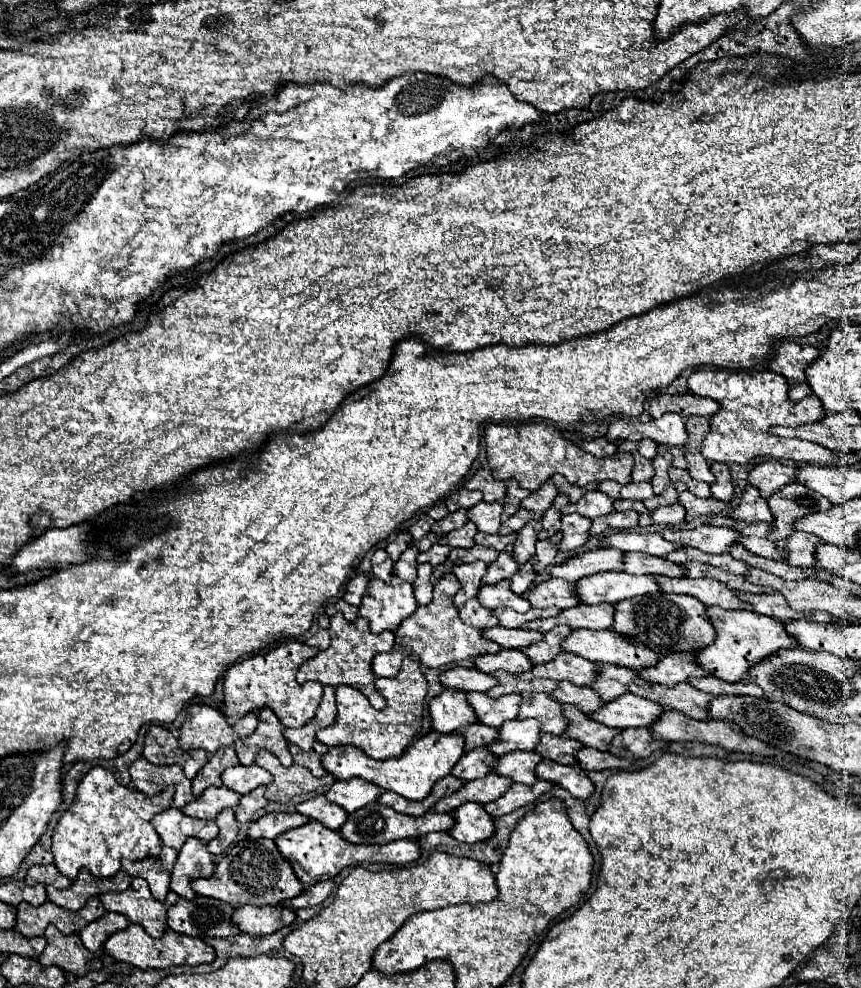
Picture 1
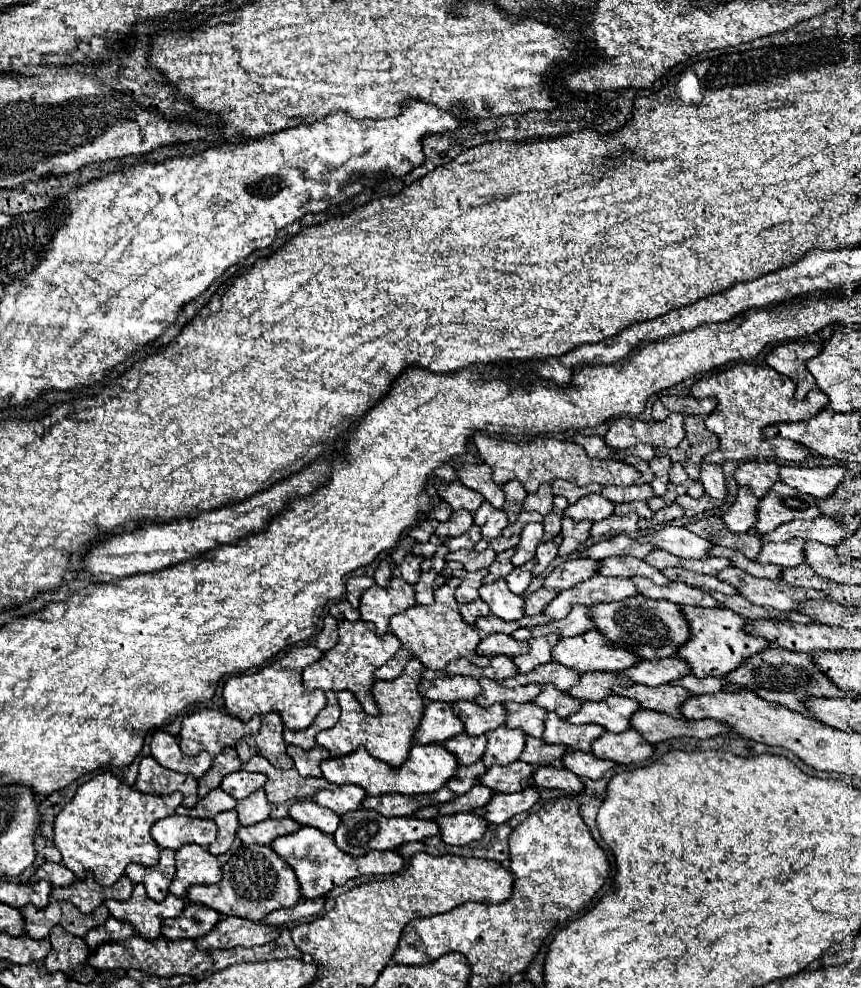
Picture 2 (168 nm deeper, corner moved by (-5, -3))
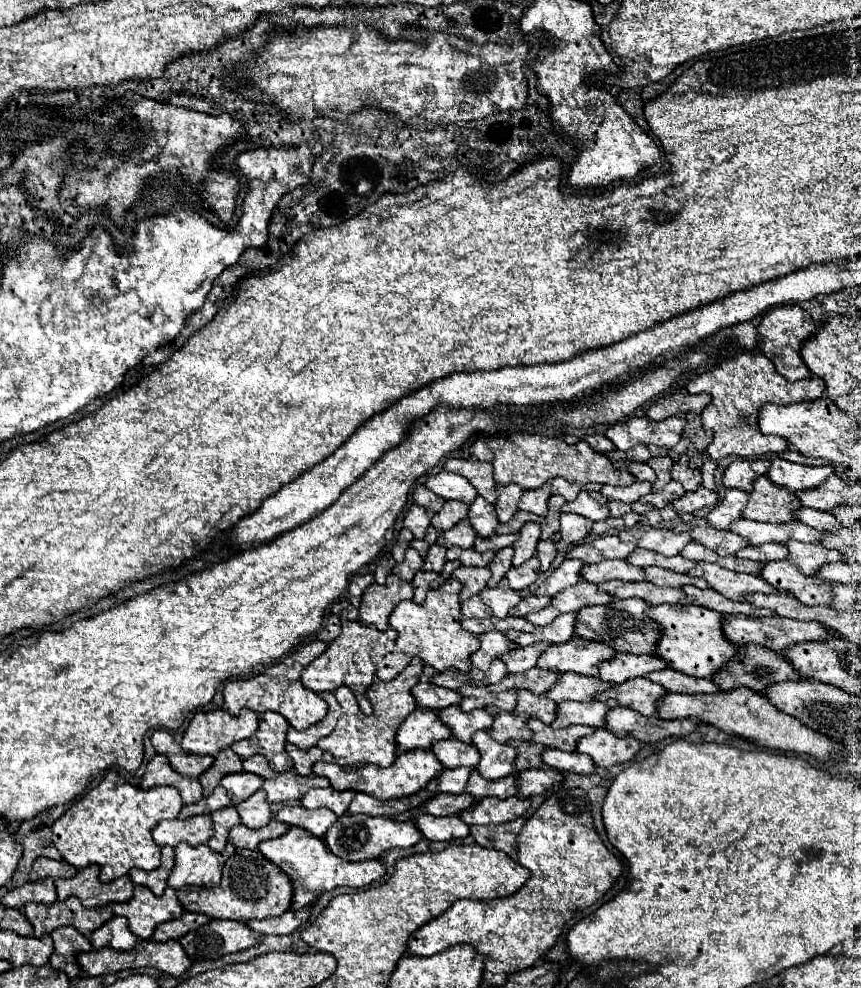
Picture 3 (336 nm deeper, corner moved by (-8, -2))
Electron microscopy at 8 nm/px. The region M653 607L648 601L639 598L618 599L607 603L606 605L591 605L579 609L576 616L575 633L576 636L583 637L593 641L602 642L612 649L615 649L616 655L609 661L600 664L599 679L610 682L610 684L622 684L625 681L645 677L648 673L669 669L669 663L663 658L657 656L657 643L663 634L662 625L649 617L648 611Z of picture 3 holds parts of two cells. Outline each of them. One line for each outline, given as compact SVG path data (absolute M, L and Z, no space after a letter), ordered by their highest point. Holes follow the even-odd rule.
M639 598L618 599L607 603L606 605L591 605L579 609L576 616L575 633L576 636L583 637L583 639L589 639L593 641L602 642L608 645L612 649L615 649L619 654L656 654L657 643L660 641L660 637L663 634L662 625L657 621L654 621L649 617L648 611L653 607L648 601L643 601Z
M616 652L615 657L600 664L599 679L610 684L622 684L663 669L669 669L669 663L657 654L633 655Z

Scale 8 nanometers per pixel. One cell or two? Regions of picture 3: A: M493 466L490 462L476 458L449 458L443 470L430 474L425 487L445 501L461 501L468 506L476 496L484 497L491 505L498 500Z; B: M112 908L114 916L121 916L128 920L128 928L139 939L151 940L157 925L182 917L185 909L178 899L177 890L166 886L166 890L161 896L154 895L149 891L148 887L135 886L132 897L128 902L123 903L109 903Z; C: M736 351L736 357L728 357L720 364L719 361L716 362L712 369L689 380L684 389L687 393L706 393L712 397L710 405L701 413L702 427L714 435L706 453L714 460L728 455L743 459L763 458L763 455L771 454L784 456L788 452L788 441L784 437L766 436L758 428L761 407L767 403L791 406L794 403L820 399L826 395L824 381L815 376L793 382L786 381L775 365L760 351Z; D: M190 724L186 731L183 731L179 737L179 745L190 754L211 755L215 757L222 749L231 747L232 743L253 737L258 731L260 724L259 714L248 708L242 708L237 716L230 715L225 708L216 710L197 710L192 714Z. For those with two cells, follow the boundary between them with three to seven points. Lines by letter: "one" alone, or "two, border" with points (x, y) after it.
A: two, border (443, 470), (459, 473), (472, 485), (478, 495)
B: one
C: one
D: one

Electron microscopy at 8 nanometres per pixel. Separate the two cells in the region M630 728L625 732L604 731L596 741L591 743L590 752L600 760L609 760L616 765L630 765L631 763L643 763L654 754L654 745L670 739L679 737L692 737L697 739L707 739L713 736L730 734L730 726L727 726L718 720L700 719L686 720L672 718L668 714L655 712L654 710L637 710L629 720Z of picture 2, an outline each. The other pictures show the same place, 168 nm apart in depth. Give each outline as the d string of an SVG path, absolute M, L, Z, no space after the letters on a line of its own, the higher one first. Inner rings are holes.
M644 709L633 713L629 725L633 730L637 730L637 733L641 734L646 742L652 745L679 737L707 739L730 734L731 731L730 726L718 720L676 719L662 712Z
M630 727L625 732L604 731L591 743L590 752L600 760L609 760L616 765L630 765L648 760L654 754L654 747Z

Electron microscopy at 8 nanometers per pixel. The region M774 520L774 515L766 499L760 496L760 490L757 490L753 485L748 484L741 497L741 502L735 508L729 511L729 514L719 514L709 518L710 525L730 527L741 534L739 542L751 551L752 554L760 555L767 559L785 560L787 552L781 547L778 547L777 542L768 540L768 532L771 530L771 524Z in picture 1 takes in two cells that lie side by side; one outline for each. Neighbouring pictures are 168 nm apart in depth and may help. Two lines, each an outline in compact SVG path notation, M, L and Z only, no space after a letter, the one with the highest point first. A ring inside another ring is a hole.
M748 484L741 497L741 502L735 508L729 511L732 519L741 520L741 522L765 522L772 524L774 515L766 499L760 496L760 490L753 485Z
M719 514L711 516L708 524L736 530L737 534L741 534L739 542L752 554L774 560L785 560L787 557L787 552L778 547L777 542L768 540L768 532L771 530L770 523L741 522L741 520L732 519L730 514Z

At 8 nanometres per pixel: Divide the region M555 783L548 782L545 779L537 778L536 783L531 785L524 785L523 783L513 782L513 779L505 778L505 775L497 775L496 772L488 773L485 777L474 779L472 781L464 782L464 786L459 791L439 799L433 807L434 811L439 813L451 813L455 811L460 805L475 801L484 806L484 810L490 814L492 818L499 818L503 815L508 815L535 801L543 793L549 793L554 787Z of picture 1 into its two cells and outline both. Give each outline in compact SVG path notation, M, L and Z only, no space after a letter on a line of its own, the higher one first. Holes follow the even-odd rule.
M496 772L488 773L485 777L464 782L459 791L439 799L433 807L439 813L451 813L460 805L475 801L483 806L502 797L509 787L513 785L513 779L505 778L505 775L497 775Z
M537 778L536 783L524 785L523 783L513 782L508 791L491 803L484 805L484 810L492 818L499 818L508 815L535 801L543 793L549 793L555 783L548 782L545 779Z

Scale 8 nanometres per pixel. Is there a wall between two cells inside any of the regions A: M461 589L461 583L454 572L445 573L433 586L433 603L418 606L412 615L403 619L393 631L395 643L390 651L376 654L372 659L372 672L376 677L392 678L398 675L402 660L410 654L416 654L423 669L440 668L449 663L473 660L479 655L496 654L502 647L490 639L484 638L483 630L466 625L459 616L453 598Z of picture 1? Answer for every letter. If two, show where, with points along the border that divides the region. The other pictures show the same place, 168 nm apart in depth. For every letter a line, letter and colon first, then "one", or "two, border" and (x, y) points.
A: one

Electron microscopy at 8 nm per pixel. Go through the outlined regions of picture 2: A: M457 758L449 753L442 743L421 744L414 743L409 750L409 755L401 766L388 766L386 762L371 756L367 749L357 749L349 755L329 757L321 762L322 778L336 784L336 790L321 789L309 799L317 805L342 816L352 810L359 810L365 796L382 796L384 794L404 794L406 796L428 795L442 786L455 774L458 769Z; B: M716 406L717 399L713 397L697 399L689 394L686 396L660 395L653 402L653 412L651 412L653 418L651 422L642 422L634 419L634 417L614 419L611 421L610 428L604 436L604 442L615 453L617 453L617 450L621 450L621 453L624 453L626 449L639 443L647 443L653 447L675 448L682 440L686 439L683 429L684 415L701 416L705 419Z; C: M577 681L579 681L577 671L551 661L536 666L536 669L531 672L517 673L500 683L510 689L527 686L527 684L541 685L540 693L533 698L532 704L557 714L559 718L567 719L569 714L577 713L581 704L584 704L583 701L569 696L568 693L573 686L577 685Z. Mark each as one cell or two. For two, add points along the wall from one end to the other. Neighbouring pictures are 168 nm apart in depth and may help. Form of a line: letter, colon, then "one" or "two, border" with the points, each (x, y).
A: two, border (338, 787), (345, 783), (352, 783), (359, 785), (368, 794)
B: two, border (683, 415), (679, 412), (672, 412), (664, 419), (652, 420)
C: two, border (541, 685), (549, 683), (567, 692)

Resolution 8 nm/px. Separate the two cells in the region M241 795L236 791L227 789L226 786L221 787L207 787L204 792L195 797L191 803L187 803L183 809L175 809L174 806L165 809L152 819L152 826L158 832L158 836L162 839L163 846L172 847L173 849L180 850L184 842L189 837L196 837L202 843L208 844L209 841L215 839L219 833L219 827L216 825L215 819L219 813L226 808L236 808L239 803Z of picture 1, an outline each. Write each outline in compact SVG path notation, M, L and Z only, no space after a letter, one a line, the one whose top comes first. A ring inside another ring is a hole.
M211 786L207 787L199 797L195 797L191 803L187 803L181 811L188 817L215 821L222 810L236 808L240 798L240 794L227 789L226 786Z
M174 806L165 809L152 819L152 826L162 839L163 846L180 850L189 837L196 837L202 843L208 844L219 833L215 821L205 821L188 817Z

